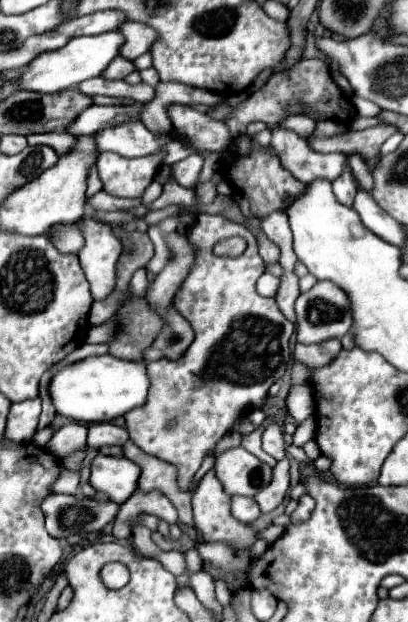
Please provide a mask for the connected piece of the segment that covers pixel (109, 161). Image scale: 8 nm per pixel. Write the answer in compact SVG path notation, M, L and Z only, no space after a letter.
M163 151L139 159L119 157L117 153L101 153L99 177L103 181L103 191L115 197L141 197L161 165Z

